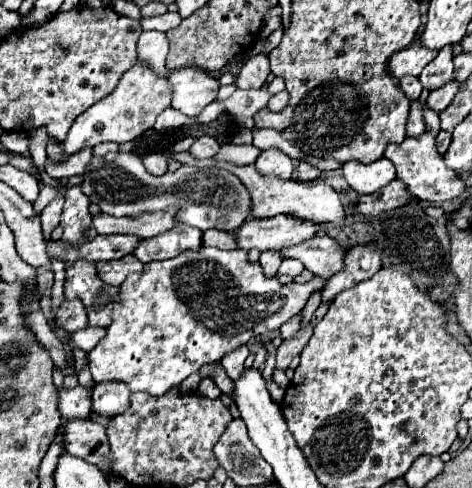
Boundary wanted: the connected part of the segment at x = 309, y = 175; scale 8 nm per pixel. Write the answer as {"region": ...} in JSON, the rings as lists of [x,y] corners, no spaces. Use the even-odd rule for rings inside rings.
{"region":[[[299,163],[297,165],[297,169],[295,169],[295,177],[299,179],[299,181],[311,181],[311,179],[315,179],[315,177],[319,177],[319,169],[317,167],[313,167],[313,165],[309,165],[309,163]]]}

